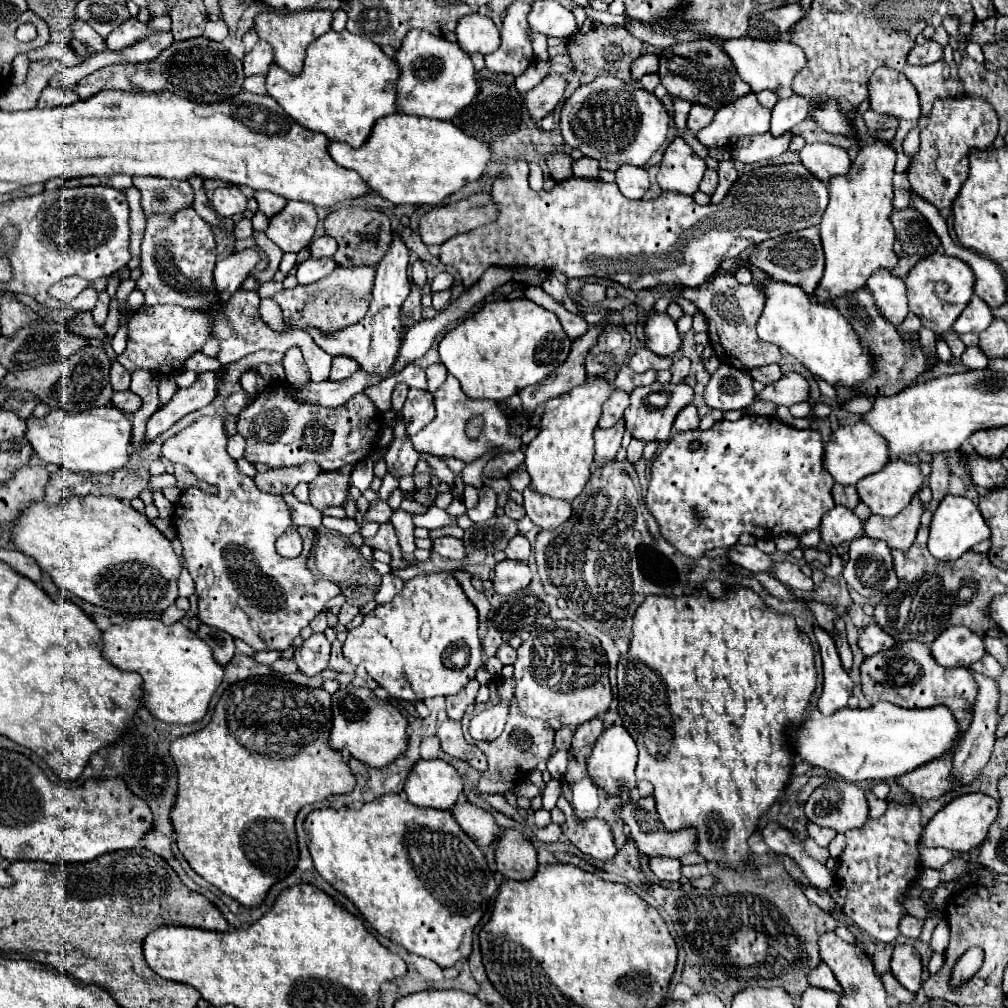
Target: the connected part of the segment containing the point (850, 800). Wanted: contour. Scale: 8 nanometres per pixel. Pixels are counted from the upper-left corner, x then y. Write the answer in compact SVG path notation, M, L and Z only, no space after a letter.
M832 778L810 794L804 812L818 826L846 832L848 828L860 828L868 820L868 802L864 790L856 784Z

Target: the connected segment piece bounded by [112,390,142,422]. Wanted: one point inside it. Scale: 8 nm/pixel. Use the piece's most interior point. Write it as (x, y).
(128, 402)

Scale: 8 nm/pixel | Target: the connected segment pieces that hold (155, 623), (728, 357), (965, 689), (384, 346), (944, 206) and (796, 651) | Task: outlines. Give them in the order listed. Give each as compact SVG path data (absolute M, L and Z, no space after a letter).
M136 618L128 624L118 624L118 626L110 626L104 636L104 656L120 666L120 670L128 670L128 672L138 672L144 680L144 706L162 722L168 724L194 724L200 722L206 712L208 712L208 704L214 696L214 692L218 690L218 686L224 680L224 668L216 662L212 648L198 638L192 630L188 630L186 626L182 626L180 622L176 624L164 624L162 620L150 620L150 618Z
M718 274L700 288L682 288L680 296L692 300L708 320L710 346L724 364L734 364L742 370L754 370L780 360L780 348L758 338L756 322L764 310L764 292L756 284L740 284L732 274Z
M896 644L896 648L890 648L888 652L880 652L876 656L870 656L862 662L860 666L862 672L862 692L866 696L866 700L870 704L876 704L880 700L898 704L902 708L932 708L936 704L948 704L952 708L952 712L956 712L956 716L960 716L960 720L966 720L966 728L972 720L972 706L978 694L978 684L972 676L972 672L968 668L942 668L934 658L928 646L924 644Z
M394 236L388 256L384 256L384 260L376 268L372 304L368 308L368 314L360 322L346 326L340 332L326 334L326 332L320 332L318 328L304 328L304 332L308 332L312 340L330 356L352 356L354 360L358 360L360 368L364 368L366 372L388 372L400 348L400 336L402 336L400 308L406 296L410 294L408 260L410 260L410 250L398 236Z
M972 96L944 98L936 100L930 124L920 132L920 150L916 160L908 168L908 178L912 190L938 206L940 210L950 210L954 198L958 196L966 176L968 176L968 154L970 150L990 148L998 134L996 112L986 100L976 100Z
M732 586L728 588L722 600L712 600L704 590L694 592L692 596L648 596L644 604L636 610L632 642L628 650L628 658L620 658L618 662L618 702L620 702L620 718L624 728L630 732L634 742L638 744L638 766L636 776L640 780L648 780L654 786L656 810L660 814L660 822L668 832L678 832L684 828L696 830L696 852L704 856L708 862L718 862L720 866L728 866L732 870L744 868L748 860L752 860L752 850L748 848L748 838L758 830L760 818L778 802L782 796L794 766L794 752L788 744L788 728L800 726L804 722L806 710L810 706L810 698L816 690L816 668L814 668L814 652L808 636L796 626L792 614L776 614L754 594L750 588Z

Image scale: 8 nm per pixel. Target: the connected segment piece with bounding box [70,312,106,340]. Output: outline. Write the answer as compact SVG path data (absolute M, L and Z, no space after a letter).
M80 314L76 320L70 322L70 328L84 334L84 336L90 336L90 338L98 338L98 340L104 340L106 338L106 332L102 330L102 326L94 324L94 318L92 314Z

